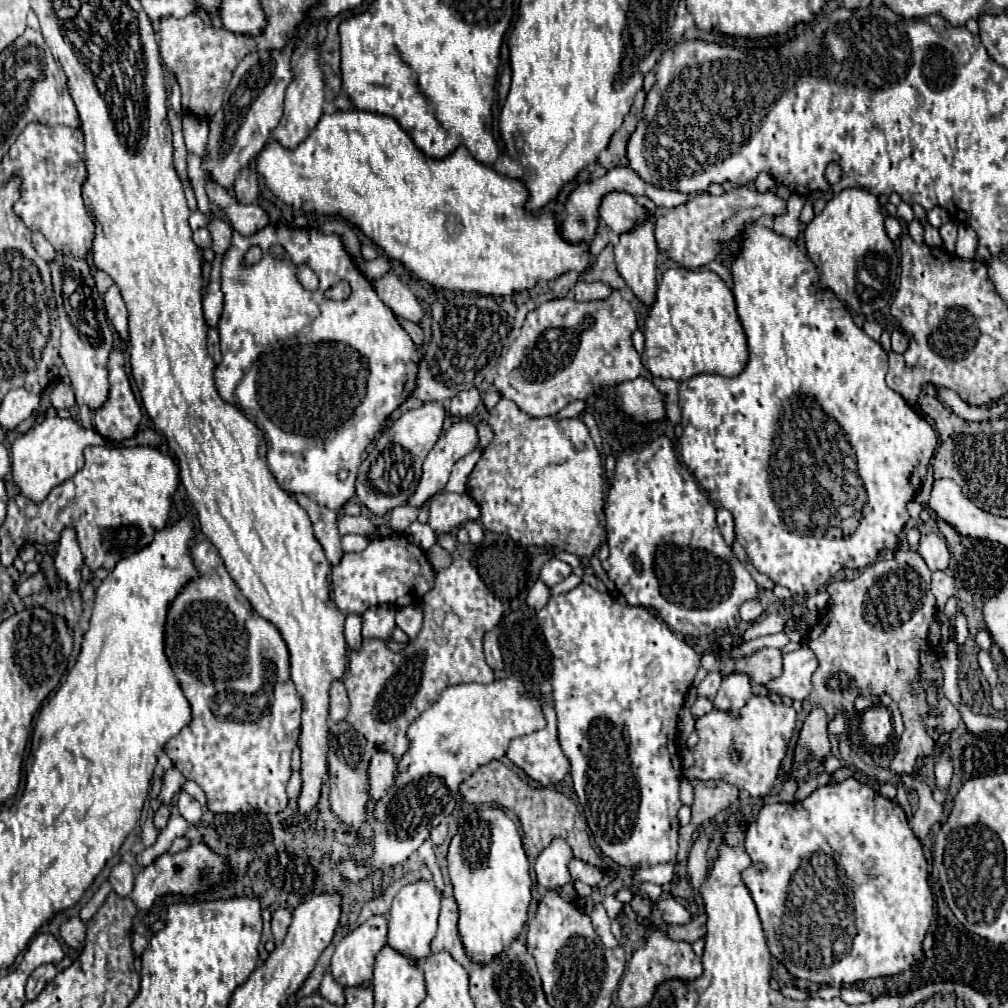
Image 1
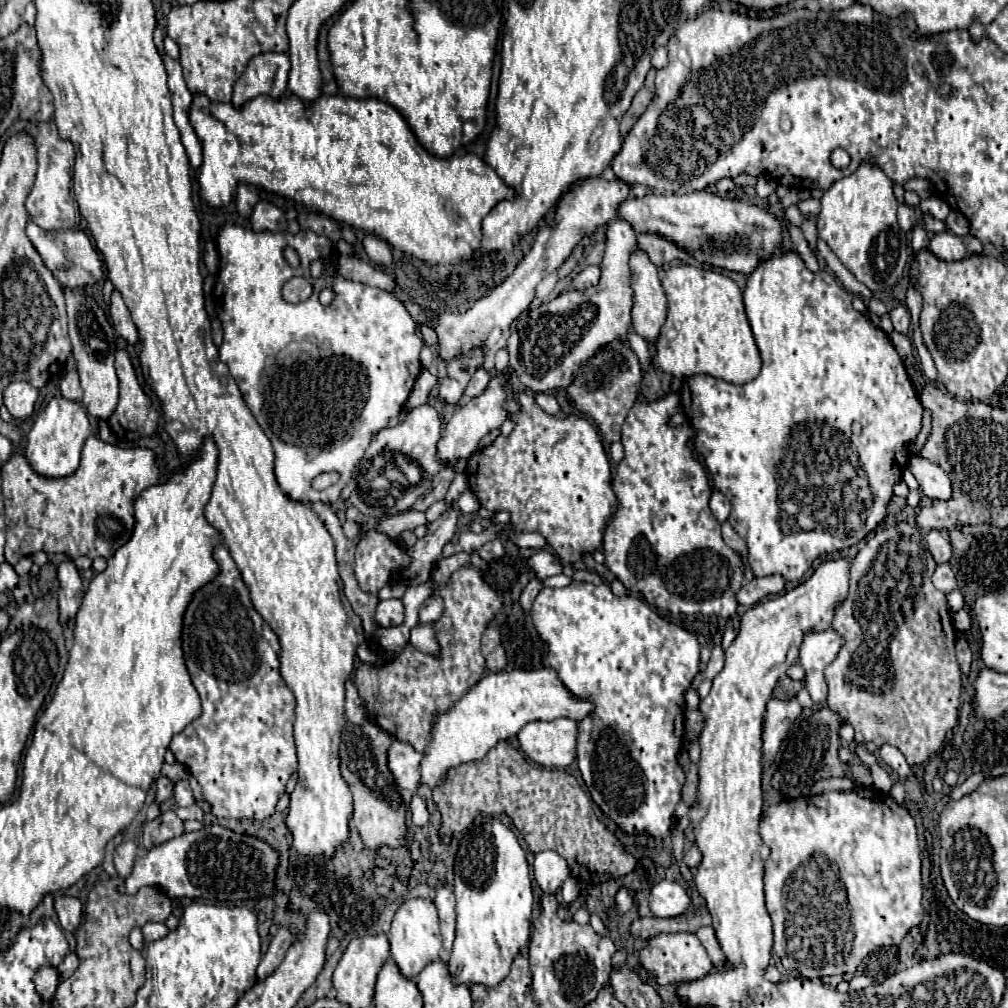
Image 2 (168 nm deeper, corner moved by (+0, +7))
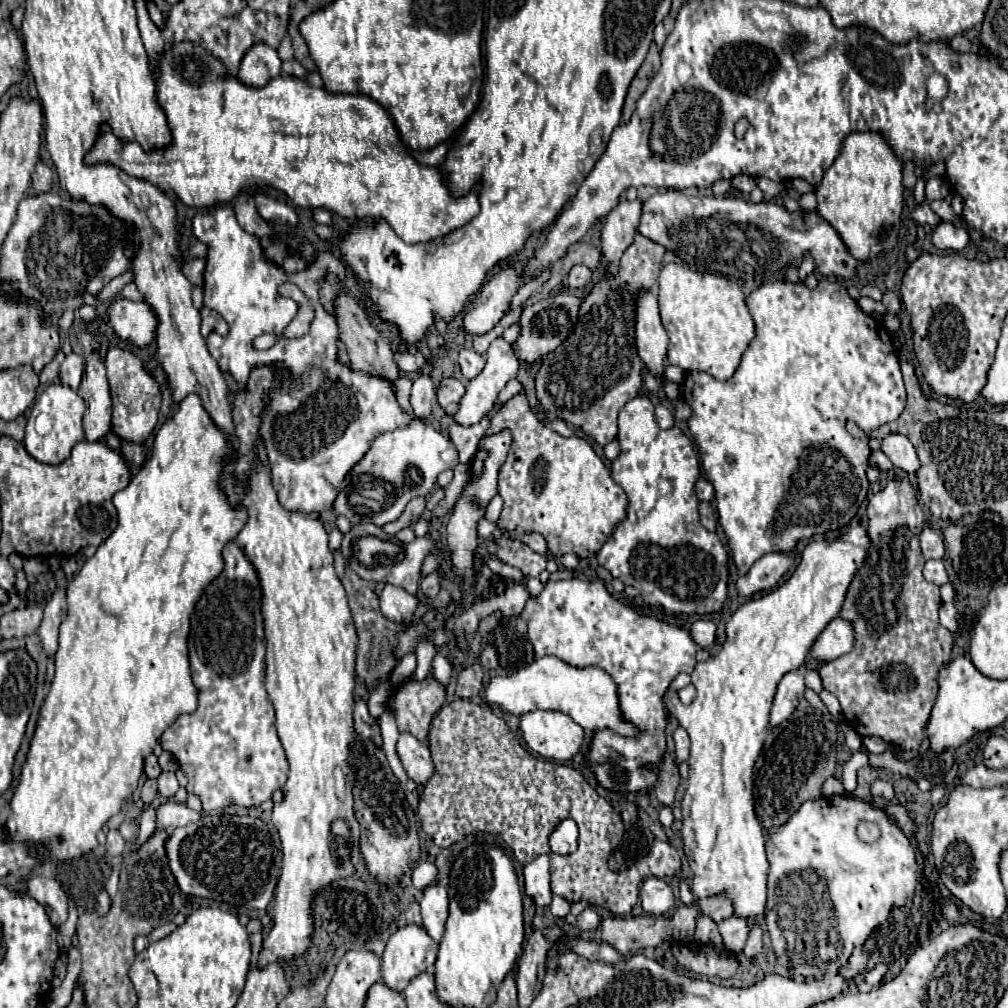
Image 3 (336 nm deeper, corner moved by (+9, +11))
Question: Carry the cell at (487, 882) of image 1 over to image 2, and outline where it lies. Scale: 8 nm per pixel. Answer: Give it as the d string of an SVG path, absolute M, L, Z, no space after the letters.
M481 819L469 829L455 857L457 937L449 969L455 985L499 985L531 935L533 889L525 851L515 833L497 819Z

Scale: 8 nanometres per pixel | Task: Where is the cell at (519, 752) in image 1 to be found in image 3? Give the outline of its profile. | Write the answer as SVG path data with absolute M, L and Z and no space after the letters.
M532 711L522 715L520 733L528 749L550 761L572 759L584 741L584 729L558 711Z

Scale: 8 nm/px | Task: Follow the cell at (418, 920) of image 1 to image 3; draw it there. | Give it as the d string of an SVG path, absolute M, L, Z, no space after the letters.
M406 923L396 929L396 933L390 935L386 949L382 953L382 979L388 987L394 991L404 991L410 979L414 979L418 973L432 969L438 955L438 943L432 941L432 937L426 933L422 925Z

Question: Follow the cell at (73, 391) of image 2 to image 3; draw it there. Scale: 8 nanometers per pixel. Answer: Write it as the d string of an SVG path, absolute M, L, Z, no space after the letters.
M70 353L70 355L66 355L66 359L60 365L60 381L76 391L80 385L80 379L82 379L82 371L84 371L82 357L76 353Z

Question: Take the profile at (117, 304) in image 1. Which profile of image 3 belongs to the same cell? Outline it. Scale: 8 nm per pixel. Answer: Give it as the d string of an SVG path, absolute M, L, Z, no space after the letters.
M118 297L108 305L108 319L114 333L128 343L144 347L154 341L154 329L158 323L144 301Z

